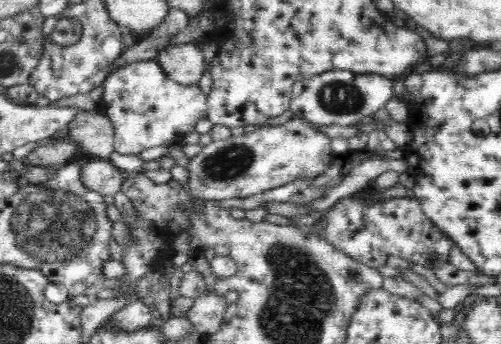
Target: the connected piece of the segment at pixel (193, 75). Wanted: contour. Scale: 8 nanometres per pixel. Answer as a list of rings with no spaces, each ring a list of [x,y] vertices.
[[[184,43],[164,47],[154,59],[166,75],[182,85],[196,85],[208,64],[204,60],[201,46],[197,43]]]

